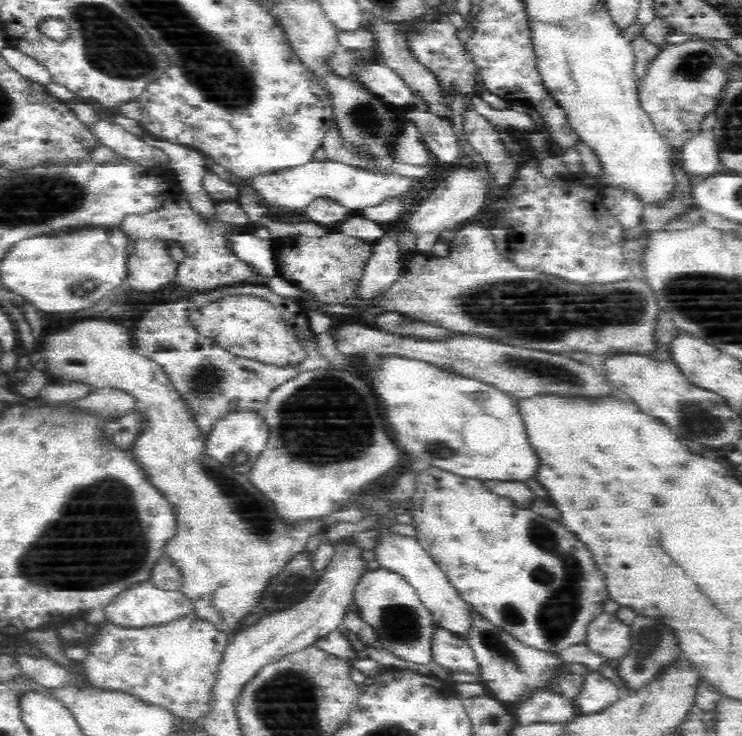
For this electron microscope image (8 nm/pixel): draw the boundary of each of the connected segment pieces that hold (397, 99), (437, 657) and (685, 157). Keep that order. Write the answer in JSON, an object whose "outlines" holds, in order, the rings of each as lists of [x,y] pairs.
{"outlines":[[[[374,63],[370,66],[364,66],[354,72],[356,78],[363,81],[365,85],[380,98],[400,106],[400,108],[410,109],[416,101],[415,92],[396,74],[390,70],[384,63]]],[[[434,628],[429,644],[431,660],[443,666],[448,672],[472,672],[477,664],[471,646],[462,642],[448,630]]],[[[712,131],[696,134],[692,140],[688,140],[680,153],[680,166],[692,175],[706,177],[706,174],[724,170],[720,158],[720,145]]]]}

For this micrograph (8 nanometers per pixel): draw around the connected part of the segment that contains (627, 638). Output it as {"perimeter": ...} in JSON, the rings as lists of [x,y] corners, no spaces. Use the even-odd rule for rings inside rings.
{"perimeter":[[[616,613],[597,614],[588,627],[587,645],[594,653],[600,654],[603,658],[621,660],[624,656],[631,654],[633,638],[632,627],[618,619]]]}

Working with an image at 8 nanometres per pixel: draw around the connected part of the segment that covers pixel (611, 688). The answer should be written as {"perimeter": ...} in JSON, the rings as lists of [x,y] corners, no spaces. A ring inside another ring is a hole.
{"perimeter":[[[596,671],[586,675],[584,688],[580,690],[573,703],[580,715],[590,716],[606,710],[631,690],[631,688],[618,689],[611,680]]]}

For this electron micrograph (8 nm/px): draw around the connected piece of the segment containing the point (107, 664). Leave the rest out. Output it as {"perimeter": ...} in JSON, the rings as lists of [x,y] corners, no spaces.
{"perimeter":[[[192,614],[150,628],[118,628],[105,622],[99,627],[96,640],[88,646],[89,655],[81,664],[89,686],[126,691],[150,703],[164,705],[179,717],[190,719],[204,712],[222,651],[230,639],[231,636],[218,632],[212,624]]]}

